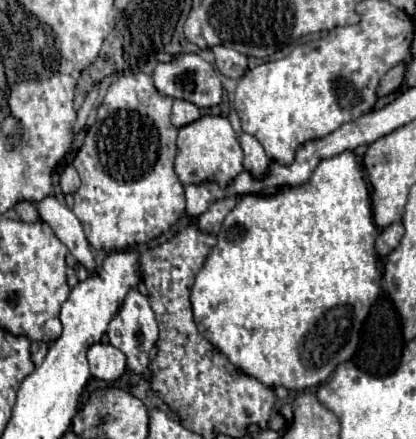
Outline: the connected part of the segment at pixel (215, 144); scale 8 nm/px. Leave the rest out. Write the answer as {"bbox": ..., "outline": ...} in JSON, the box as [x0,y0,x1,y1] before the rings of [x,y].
{"bbox":[176,115,242,185],"outline":[[[204,115],[198,121],[184,125],[178,131],[178,155],[176,155],[176,175],[182,185],[204,183],[204,179],[216,179],[216,183],[232,183],[232,179],[242,171],[242,149],[226,117]]]}

